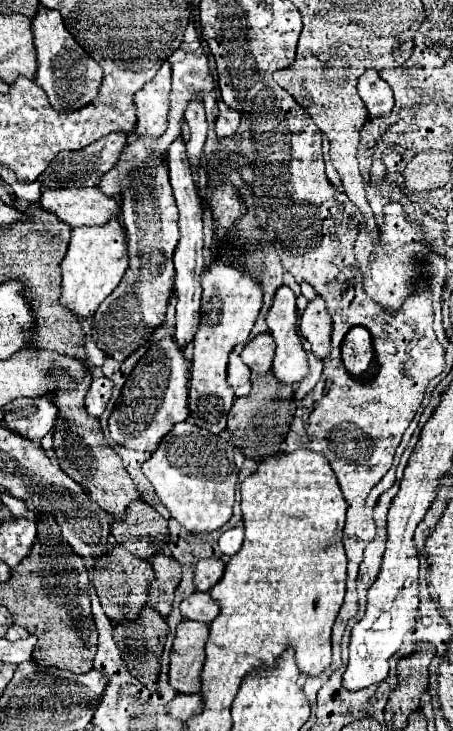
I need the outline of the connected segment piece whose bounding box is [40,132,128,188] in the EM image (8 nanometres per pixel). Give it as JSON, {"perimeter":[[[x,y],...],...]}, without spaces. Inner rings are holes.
{"perimeter":[[[114,132],[104,136],[102,140],[96,140],[94,144],[82,148],[82,150],[74,150],[74,152],[62,152],[60,156],[56,156],[52,160],[52,176],[40,176],[42,186],[46,188],[82,188],[82,186],[98,186],[100,178],[114,168],[114,164],[118,164],[122,150],[126,148],[126,140],[128,136],[122,132]]]}

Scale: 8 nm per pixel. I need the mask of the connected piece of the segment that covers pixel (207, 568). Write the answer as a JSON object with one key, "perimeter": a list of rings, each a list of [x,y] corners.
{"perimeter":[[[206,558],[206,560],[200,560],[198,566],[196,566],[196,576],[194,576],[194,582],[196,582],[196,590],[200,592],[208,592],[224,574],[224,562],[220,558]]]}

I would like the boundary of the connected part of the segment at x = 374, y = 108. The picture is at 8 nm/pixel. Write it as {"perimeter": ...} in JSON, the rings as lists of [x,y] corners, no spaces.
{"perimeter":[[[366,70],[358,80],[358,92],[372,118],[382,118],[392,112],[392,88],[378,76],[376,70]]]}

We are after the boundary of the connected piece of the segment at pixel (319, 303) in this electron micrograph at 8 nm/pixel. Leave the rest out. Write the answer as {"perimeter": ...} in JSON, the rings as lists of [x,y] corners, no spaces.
{"perimeter":[[[320,296],[308,302],[304,314],[300,316],[300,332],[310,342],[310,352],[318,360],[330,356],[330,336],[332,336],[332,318],[326,310],[326,304]]]}

